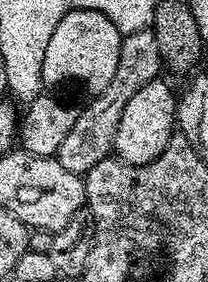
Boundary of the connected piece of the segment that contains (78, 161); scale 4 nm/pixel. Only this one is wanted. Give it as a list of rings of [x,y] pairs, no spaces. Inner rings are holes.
[[[151,29],[139,30],[133,34],[121,37],[120,51],[118,52],[118,69],[115,70],[110,84],[102,88],[102,92],[91,95],[87,99],[88,107],[81,109],[74,120],[74,128],[62,140],[62,148],[58,148],[55,158],[60,161],[62,168],[81,176],[90,172],[98,160],[109,157],[114,150],[114,139],[118,132],[118,120],[122,108],[147,82],[157,81],[159,70],[162,70],[160,49]]]

